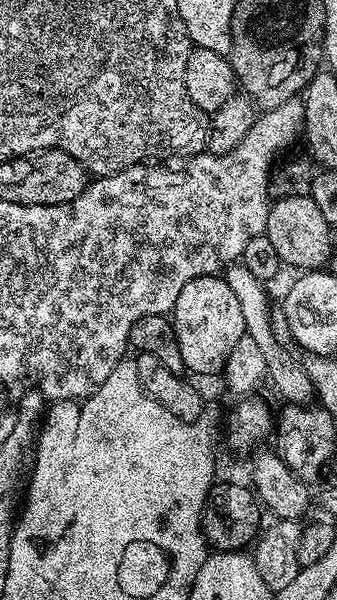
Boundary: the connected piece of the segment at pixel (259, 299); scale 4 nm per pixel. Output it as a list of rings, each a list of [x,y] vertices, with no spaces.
[[[240,263],[230,264],[224,270],[223,276],[227,287],[235,291],[235,299],[239,299],[239,307],[243,310],[245,336],[255,339],[255,344],[259,346],[259,352],[263,355],[268,384],[271,383],[277,388],[282,402],[292,405],[310,404],[315,397],[310,376],[300,365],[298,358],[279,347],[271,335],[271,301],[265,295],[266,286],[259,279],[255,279],[255,275],[251,275],[251,271],[247,271],[247,267]]]

